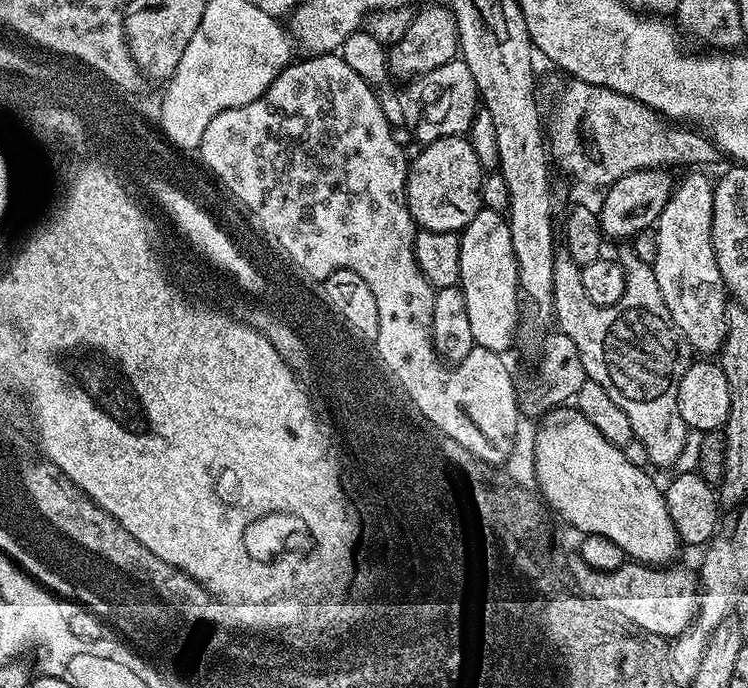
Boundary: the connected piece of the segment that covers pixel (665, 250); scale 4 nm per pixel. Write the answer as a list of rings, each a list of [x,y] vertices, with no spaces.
[[[703,171],[689,172],[692,173],[681,184],[679,181],[673,187],[666,210],[662,210],[655,222],[658,254],[652,268],[657,275],[662,297],[666,298],[666,310],[670,310],[670,316],[674,318],[676,328],[689,349],[696,351],[697,348],[700,354],[716,354],[726,338],[726,310],[730,300],[714,256],[714,184],[700,173]]]

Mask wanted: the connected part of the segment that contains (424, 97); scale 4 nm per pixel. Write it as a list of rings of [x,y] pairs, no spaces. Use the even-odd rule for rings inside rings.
[[[457,58],[430,70],[426,74],[415,77],[412,84],[404,92],[404,120],[412,127],[414,135],[420,139],[421,145],[434,142],[443,136],[459,136],[467,133],[472,120],[476,116],[478,97],[476,95],[476,83],[470,74],[470,70],[464,66],[463,59]]]

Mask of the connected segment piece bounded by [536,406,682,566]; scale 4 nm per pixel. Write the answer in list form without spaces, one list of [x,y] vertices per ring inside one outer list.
[[[556,406],[536,432],[536,480],[543,499],[557,508],[580,534],[605,536],[622,549],[629,561],[653,566],[668,566],[682,549],[682,541],[670,518],[661,485],[656,485],[645,469],[630,466],[624,449],[616,448],[572,406]]]

